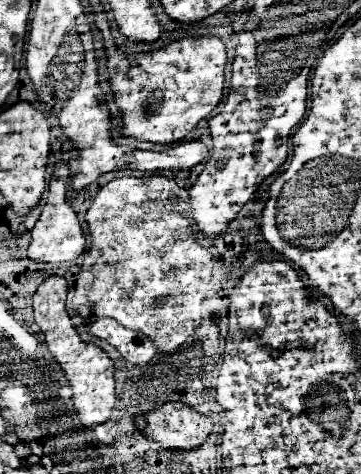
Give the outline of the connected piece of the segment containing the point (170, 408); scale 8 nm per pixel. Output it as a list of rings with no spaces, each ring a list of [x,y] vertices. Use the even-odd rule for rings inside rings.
[[[165,403],[163,407],[143,415],[143,419],[135,419],[135,429],[147,435],[147,439],[159,443],[163,451],[191,451],[199,447],[211,433],[213,433],[213,421],[211,417],[199,415],[193,407],[185,403]],[[143,421],[143,425],[141,425]]]

